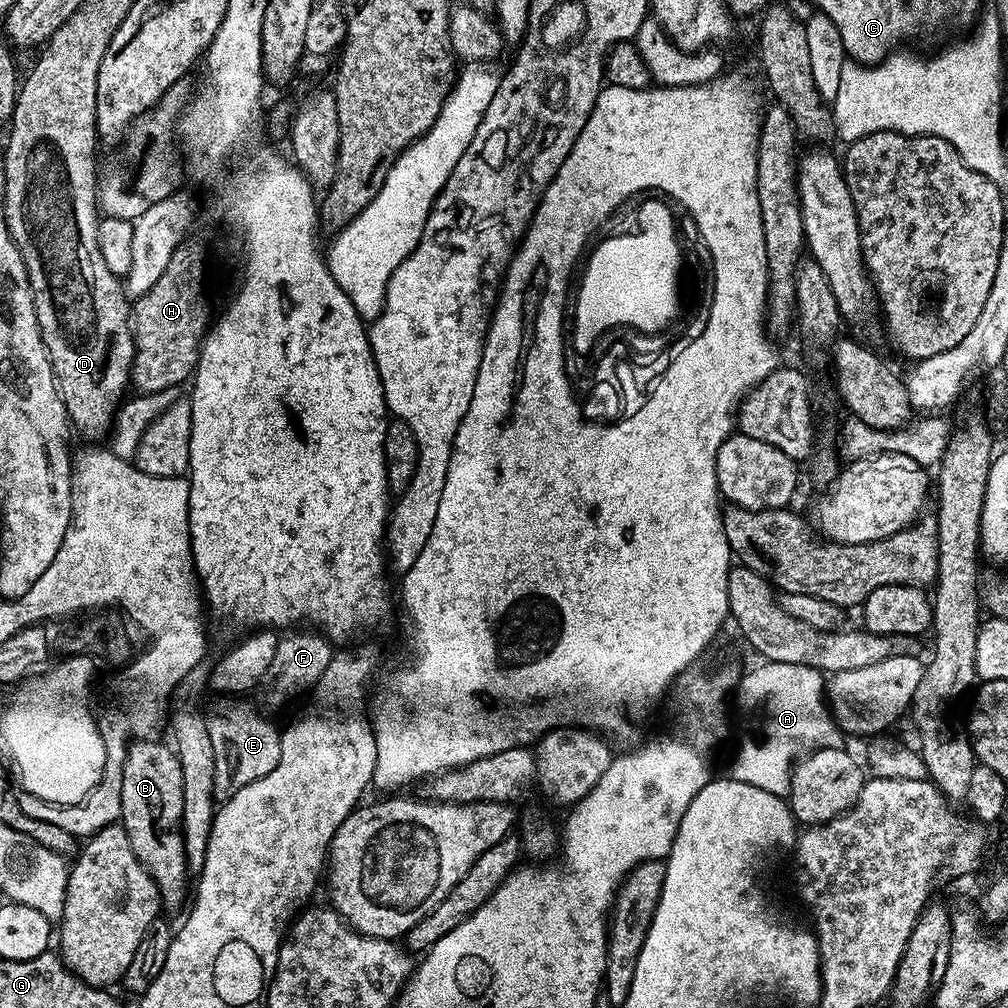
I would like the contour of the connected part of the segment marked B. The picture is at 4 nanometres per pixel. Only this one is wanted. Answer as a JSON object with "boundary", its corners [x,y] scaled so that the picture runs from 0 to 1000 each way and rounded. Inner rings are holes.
{"boundary":[[[135,732],[127,739],[125,760],[121,764],[118,816],[128,829],[137,855],[147,862],[156,877],[160,898],[164,902],[182,902],[188,889],[188,866],[181,823],[181,760],[178,749],[168,739],[167,743],[157,735],[155,732]]]}

